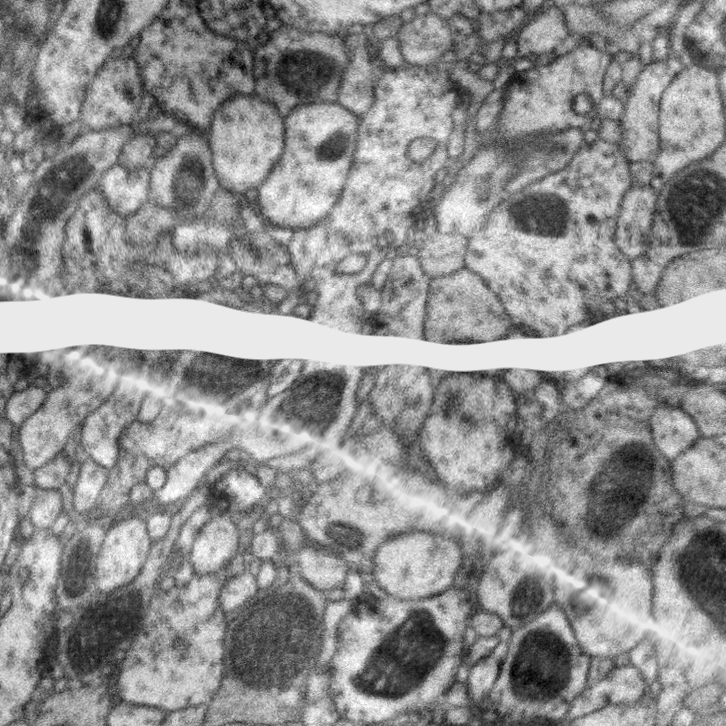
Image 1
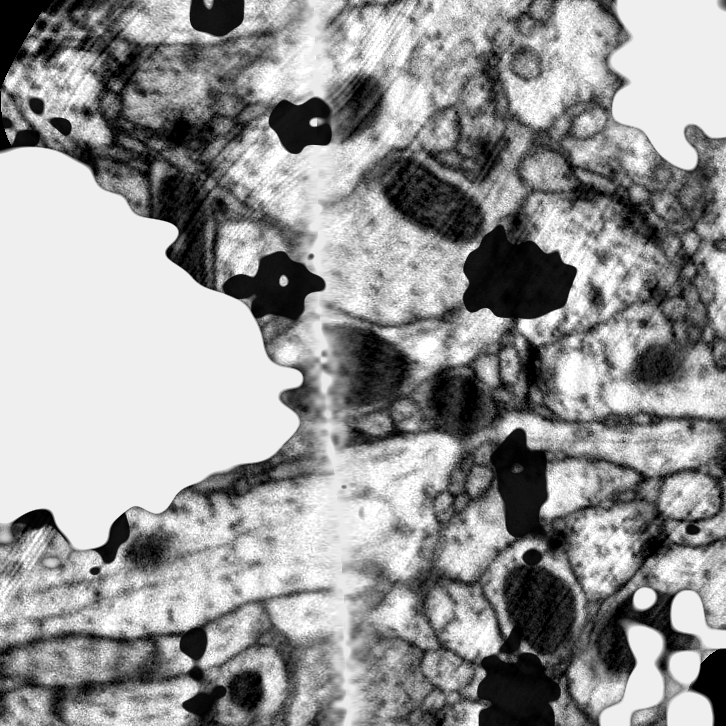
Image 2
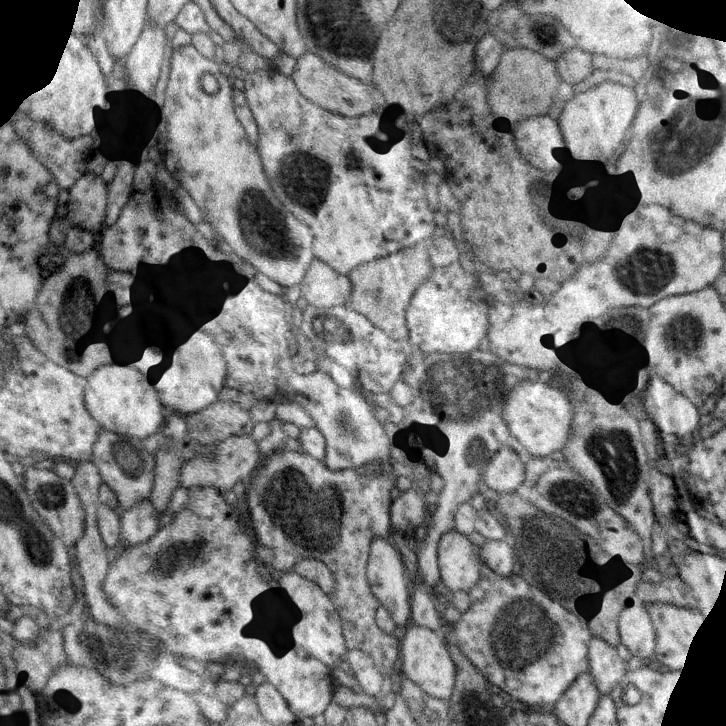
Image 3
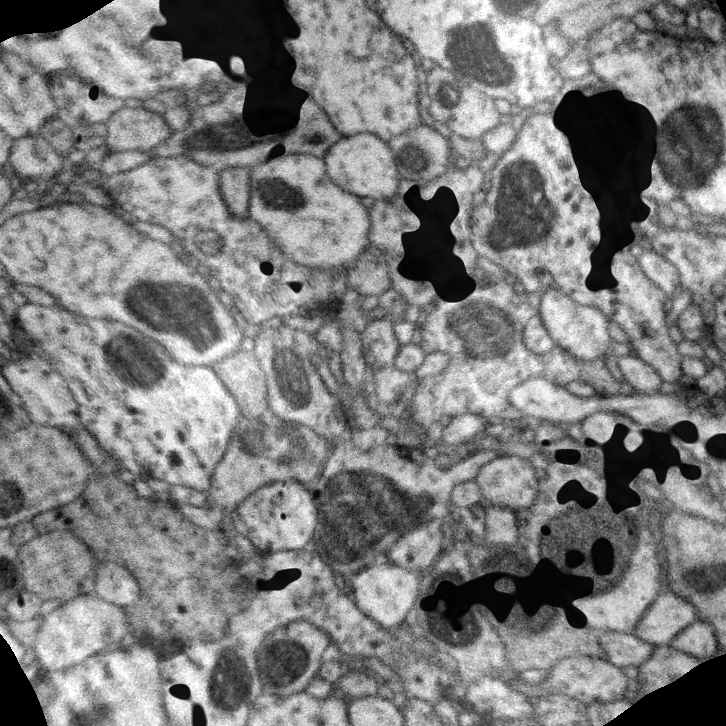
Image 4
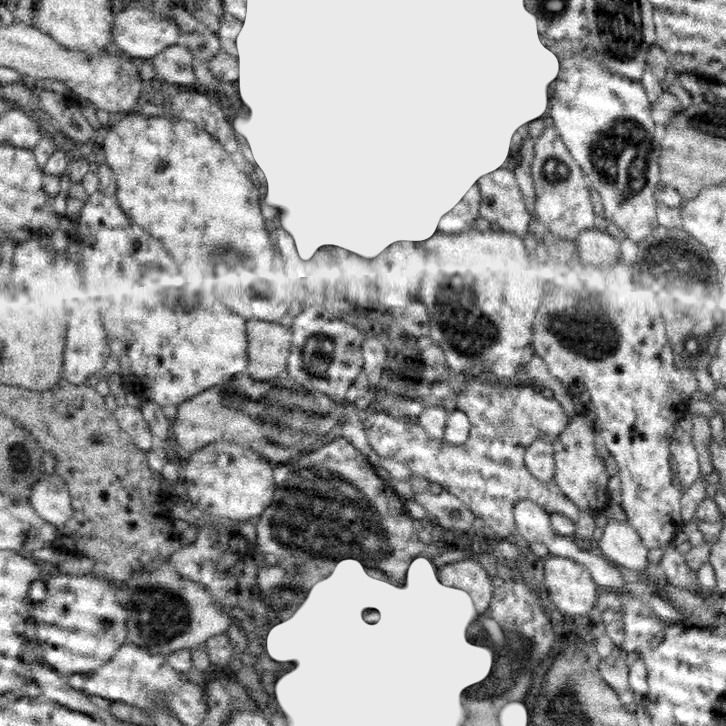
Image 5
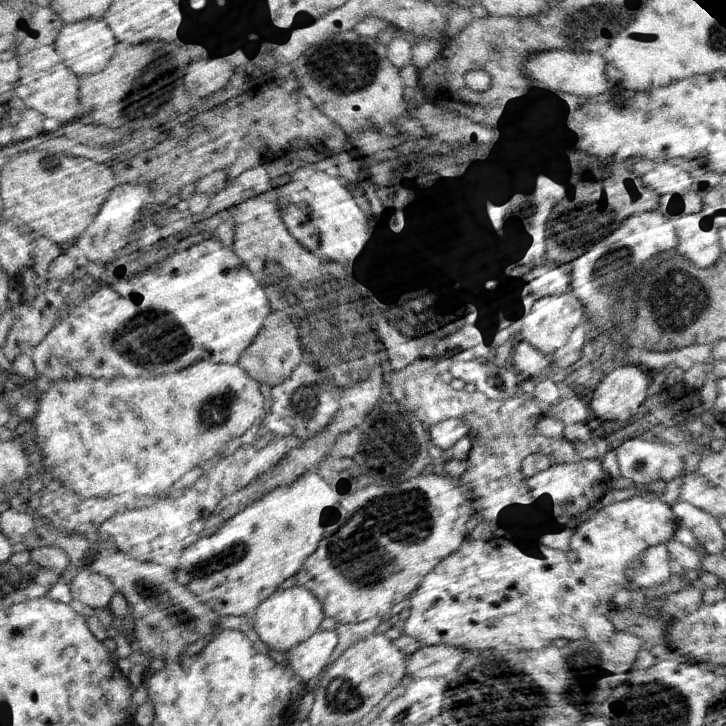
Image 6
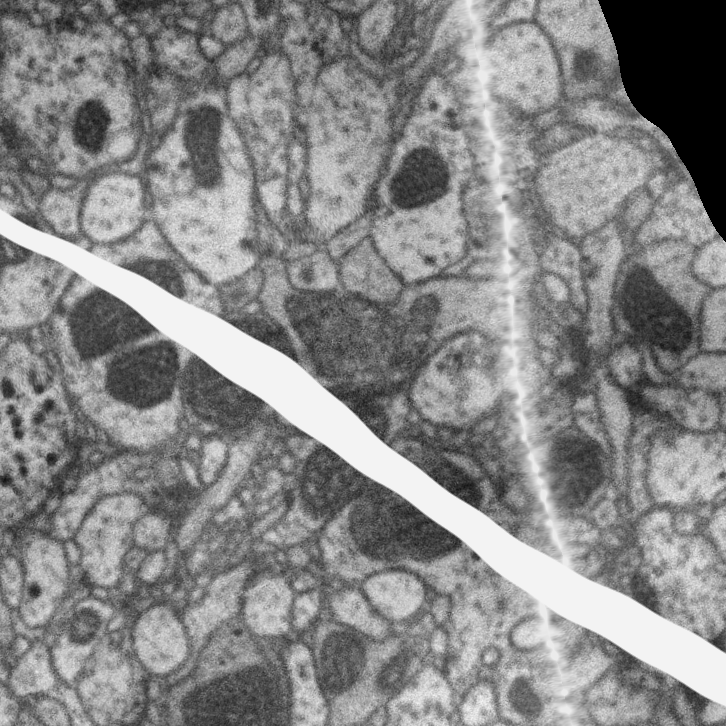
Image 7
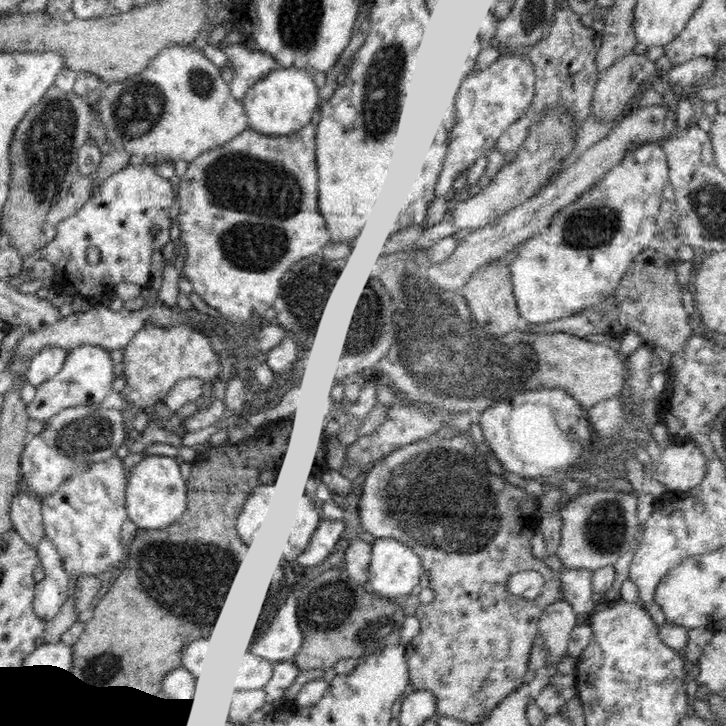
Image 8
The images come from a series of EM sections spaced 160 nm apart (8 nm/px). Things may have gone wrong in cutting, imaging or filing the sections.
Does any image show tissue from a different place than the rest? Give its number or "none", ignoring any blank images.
2

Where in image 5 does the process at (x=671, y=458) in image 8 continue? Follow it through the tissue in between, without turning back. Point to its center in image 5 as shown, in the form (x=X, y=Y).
(x=51, y=497)

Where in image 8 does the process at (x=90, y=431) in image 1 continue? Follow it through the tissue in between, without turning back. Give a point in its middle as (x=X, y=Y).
(x=156, y=356)

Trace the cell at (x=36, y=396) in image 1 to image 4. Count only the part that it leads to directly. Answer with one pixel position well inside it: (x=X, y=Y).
(x=664, y=273)

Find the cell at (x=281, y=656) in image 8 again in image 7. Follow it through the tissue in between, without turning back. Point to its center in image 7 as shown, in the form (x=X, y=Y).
(x=308, y=708)

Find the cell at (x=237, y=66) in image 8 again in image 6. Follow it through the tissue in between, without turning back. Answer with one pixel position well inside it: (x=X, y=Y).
(x=309, y=659)

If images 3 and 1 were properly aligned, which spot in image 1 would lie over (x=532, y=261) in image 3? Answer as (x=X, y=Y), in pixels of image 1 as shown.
(x=564, y=488)

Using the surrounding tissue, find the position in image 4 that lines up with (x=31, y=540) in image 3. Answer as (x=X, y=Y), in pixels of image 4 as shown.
(x=487, y=65)

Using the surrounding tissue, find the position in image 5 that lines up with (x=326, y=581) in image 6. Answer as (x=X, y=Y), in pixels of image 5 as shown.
(x=454, y=250)

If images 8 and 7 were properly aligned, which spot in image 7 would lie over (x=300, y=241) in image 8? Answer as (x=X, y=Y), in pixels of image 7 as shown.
(x=180, y=354)

